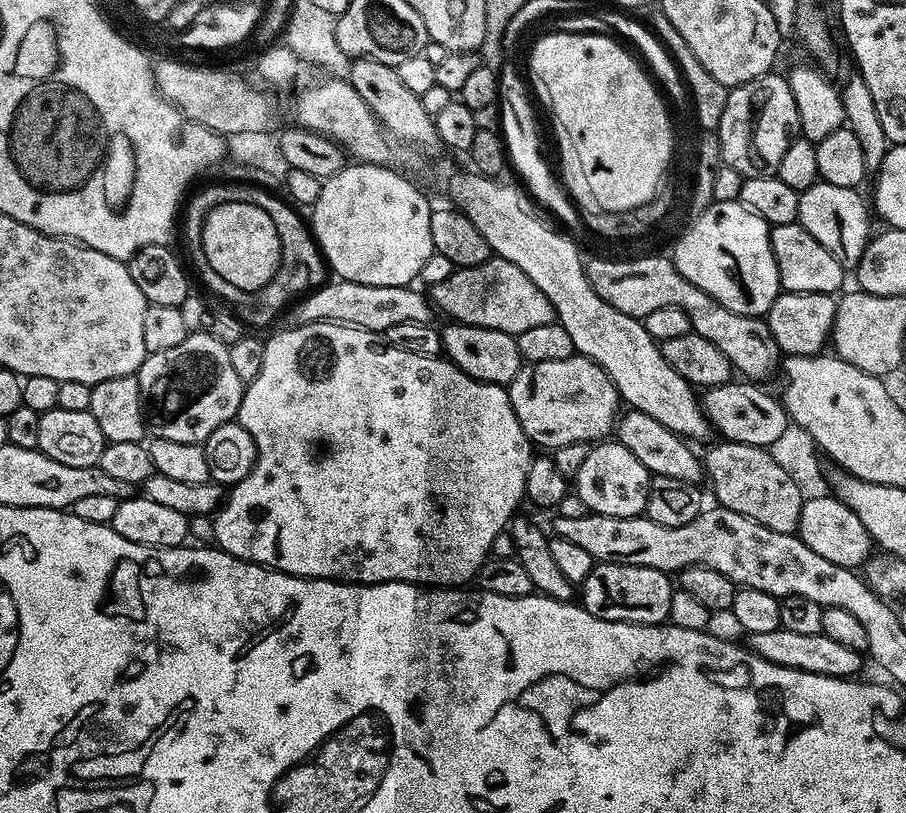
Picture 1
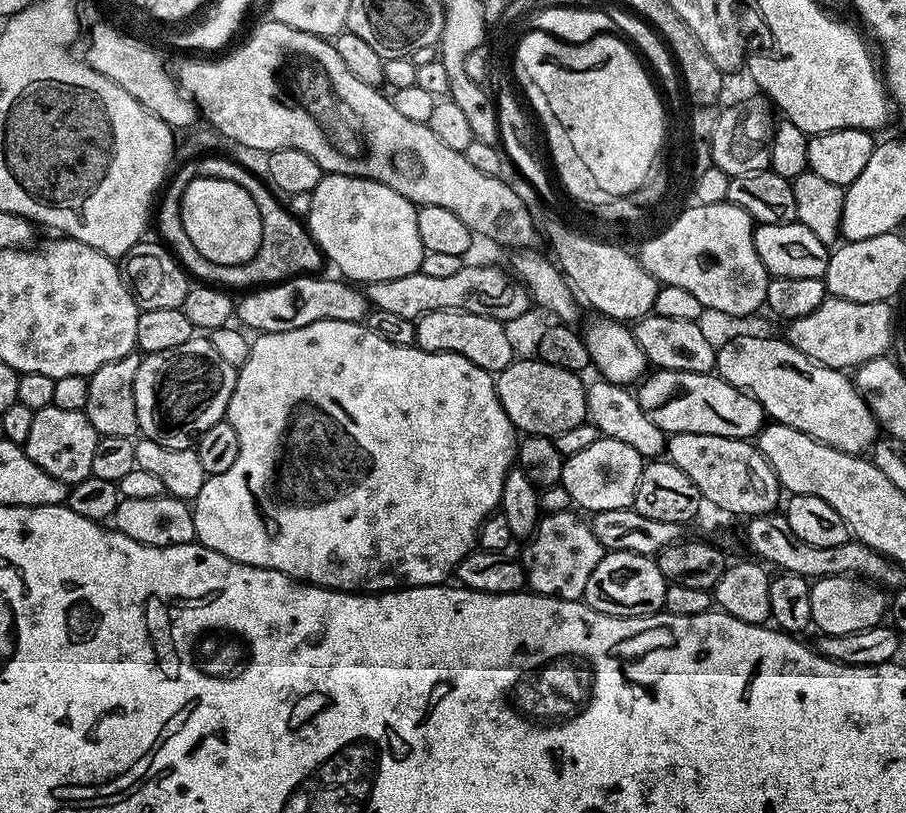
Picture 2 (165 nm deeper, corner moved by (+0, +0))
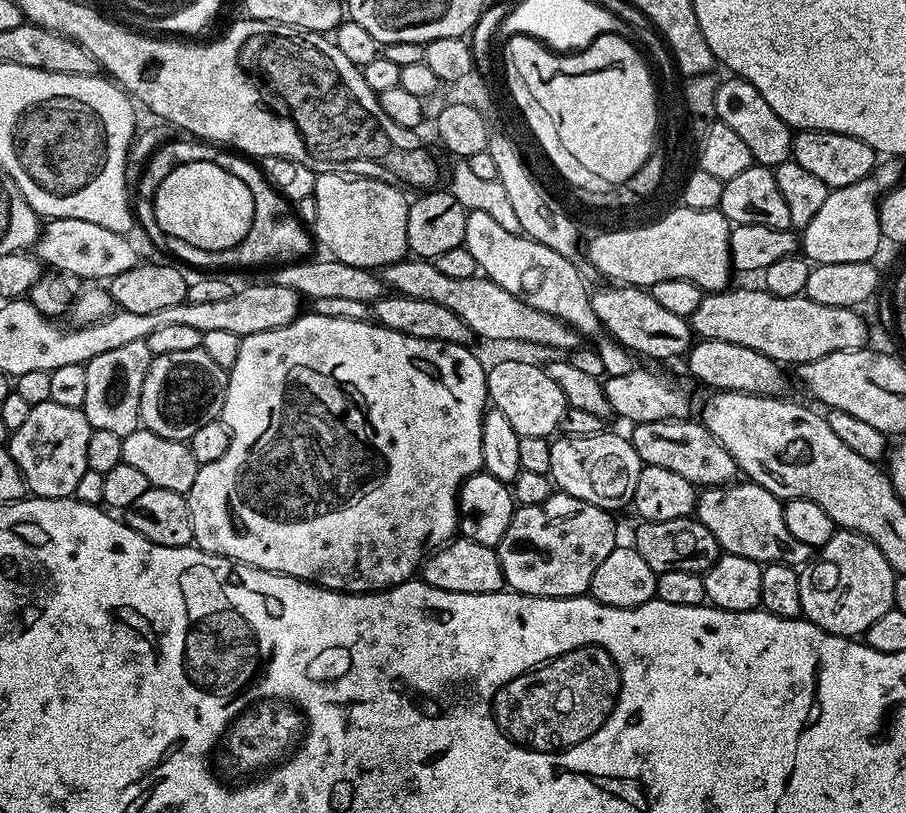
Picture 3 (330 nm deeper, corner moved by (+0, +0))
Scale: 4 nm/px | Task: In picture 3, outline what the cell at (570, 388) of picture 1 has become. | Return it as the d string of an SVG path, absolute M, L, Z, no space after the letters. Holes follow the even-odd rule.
M500 360L487 369L488 398L491 407L506 414L510 426L518 435L551 437L562 422L562 414L567 410L566 394L550 378L547 367L527 364L524 360Z

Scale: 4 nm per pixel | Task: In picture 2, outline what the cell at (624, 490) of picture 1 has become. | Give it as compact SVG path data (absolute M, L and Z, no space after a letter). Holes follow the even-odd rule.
M602 438L587 450L578 450L578 454L565 459L560 484L569 492L571 503L585 513L622 510L636 503L638 478L642 478L645 463L645 457L640 456L638 450L626 446L626 442Z

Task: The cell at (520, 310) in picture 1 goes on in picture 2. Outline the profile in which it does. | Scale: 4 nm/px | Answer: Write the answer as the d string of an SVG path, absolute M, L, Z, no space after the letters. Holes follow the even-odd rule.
M476 264L473 268L462 266L458 274L449 274L446 278L434 278L418 271L406 274L406 278L390 278L386 282L369 284L366 295L372 308L387 310L414 321L434 310L466 310L470 314L511 322L526 315L530 307L530 297L524 285L514 278L511 271L503 272L492 264Z

